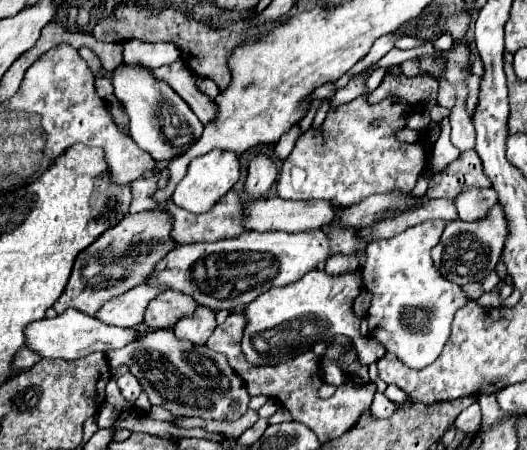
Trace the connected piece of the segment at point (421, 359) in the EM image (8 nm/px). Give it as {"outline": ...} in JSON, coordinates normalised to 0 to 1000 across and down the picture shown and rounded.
{"outline":[[[843,489],[801,493],[793,502],[767,511],[763,520],[751,520],[748,529],[713,533],[713,538],[706,538],[706,547],[698,547],[691,587],[683,596],[691,640],[698,649],[706,649],[706,671],[694,693],[698,742],[710,756],[717,756],[732,773],[732,782],[751,787],[751,796],[759,796],[759,804],[767,804],[767,813],[774,813],[782,822],[797,822],[797,818],[820,809],[835,791],[839,773],[846,769],[846,760],[854,751],[854,724],[858,724],[861,698],[892,671],[888,653],[869,631],[839,618],[835,604],[820,587],[816,556],[831,542],[843,502],[846,502]]]}

